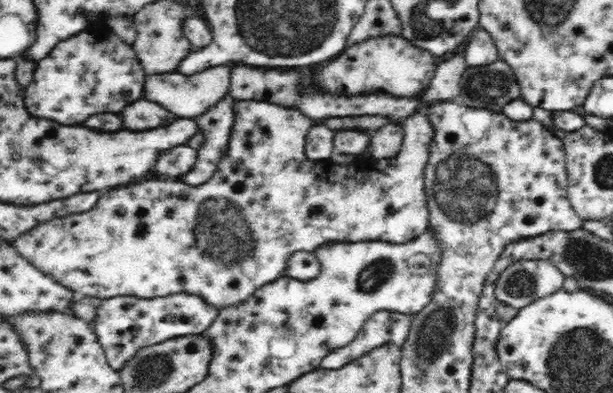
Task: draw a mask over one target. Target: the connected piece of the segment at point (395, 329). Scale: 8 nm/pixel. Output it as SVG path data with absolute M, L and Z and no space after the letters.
M376 311L366 319L354 341L335 349L321 361L320 367L340 369L344 364L362 357L385 343L402 347L407 341L410 330L411 316L396 311Z

